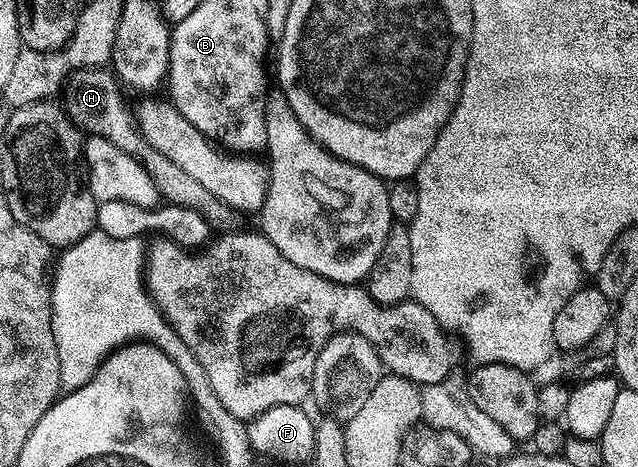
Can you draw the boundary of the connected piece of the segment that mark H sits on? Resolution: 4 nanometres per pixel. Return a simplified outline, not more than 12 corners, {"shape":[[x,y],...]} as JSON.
{"shape":[[112,70],[74,71],[65,113],[135,153],[165,203],[233,233],[241,211],[145,143]]}

